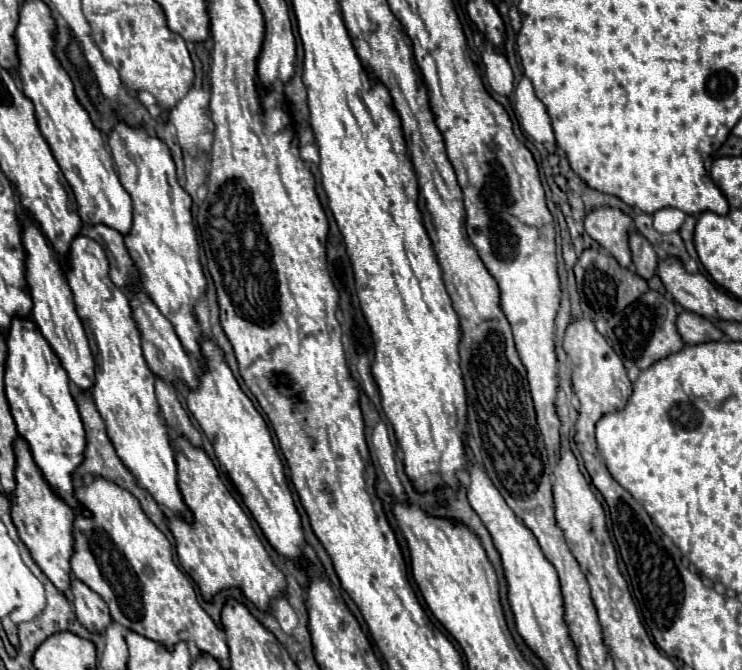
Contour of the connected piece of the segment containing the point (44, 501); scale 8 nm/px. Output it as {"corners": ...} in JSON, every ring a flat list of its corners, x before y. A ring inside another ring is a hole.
{"corners":[[18,436,14,440,14,456,18,456,18,468,14,468,14,500,10,500,10,512,20,540,30,550,30,556,46,574,46,578,62,592,70,588,70,554,72,554,72,522,74,510,56,494,56,490,44,480,40,468,36,466,30,444,26,438]]}

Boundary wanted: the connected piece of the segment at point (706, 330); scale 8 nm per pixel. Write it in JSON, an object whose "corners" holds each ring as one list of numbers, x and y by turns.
{"corners":[[682,310,678,314,678,320,676,320,676,326,678,326,678,332,682,336,682,340,686,344,700,344,700,342,710,342,712,338,714,340,722,340,724,338,724,332,720,328,714,326,714,332,712,332,712,324,708,318,700,316,700,314,694,314,694,312,688,312,688,310]]}

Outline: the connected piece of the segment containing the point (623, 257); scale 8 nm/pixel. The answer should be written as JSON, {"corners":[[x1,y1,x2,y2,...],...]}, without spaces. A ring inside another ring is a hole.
{"corners":[[596,208,586,216,584,224,586,232,624,268,632,266,628,236,634,220,628,214,618,208]]}

